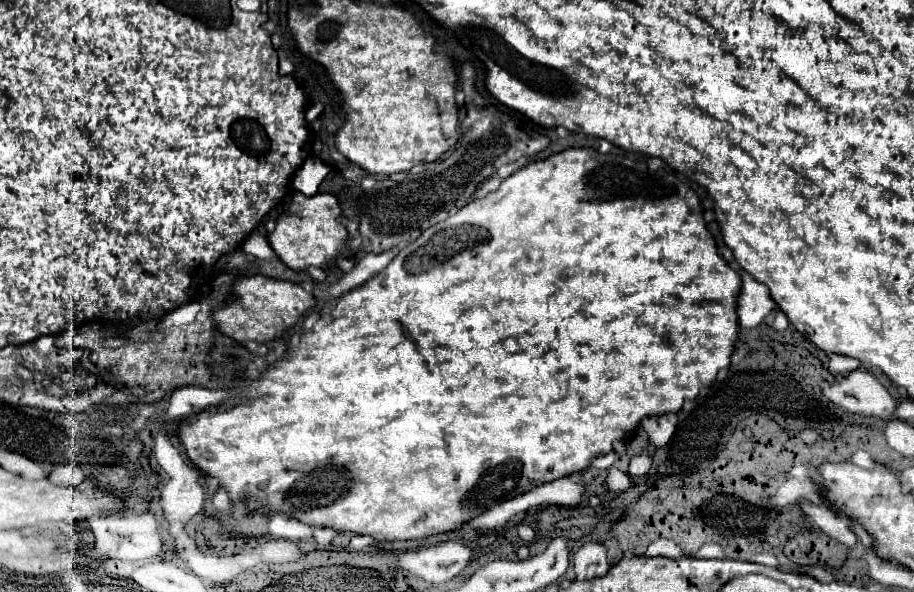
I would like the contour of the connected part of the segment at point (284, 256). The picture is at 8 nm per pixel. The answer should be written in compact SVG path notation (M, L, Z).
M291 192L289 198L283 200L279 206L279 216L275 222L275 230L267 232L267 240L277 254L277 258L293 270L305 270L307 266L325 266L327 262L335 260L339 254L349 256L347 244L347 230L337 222L339 204L337 198L331 194L315 194L305 196L301 192Z

